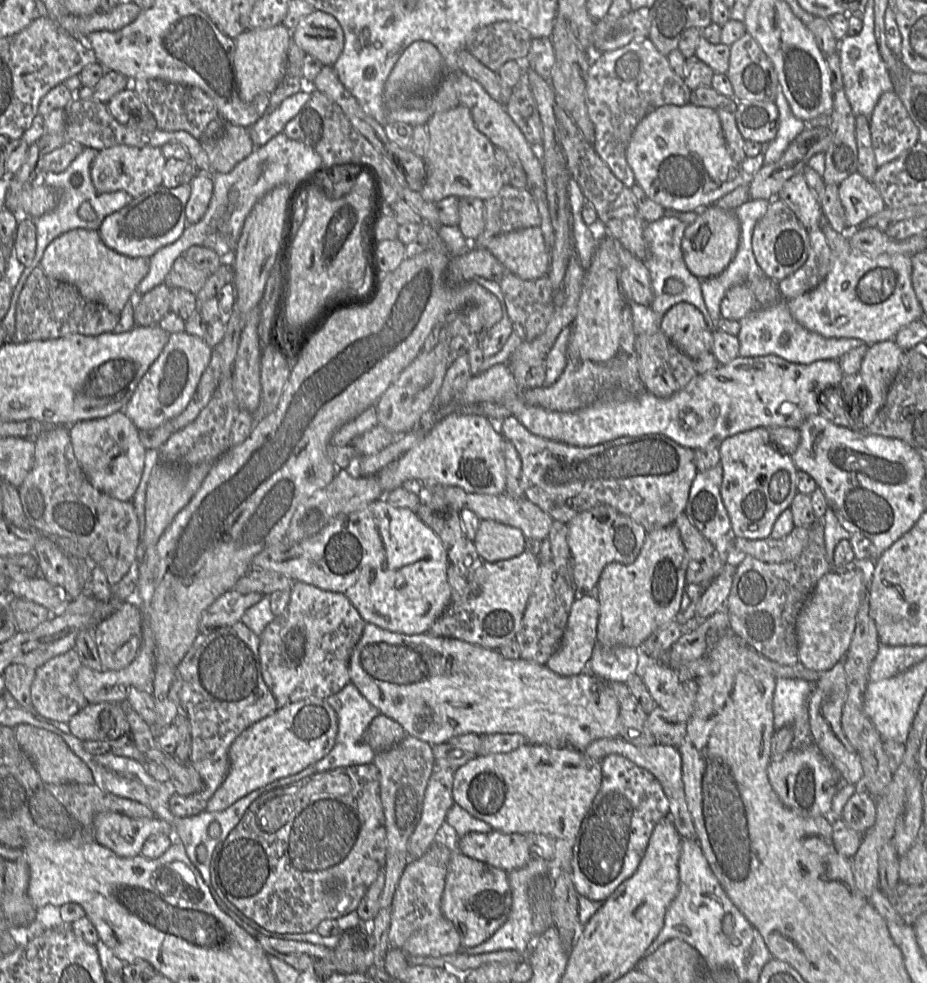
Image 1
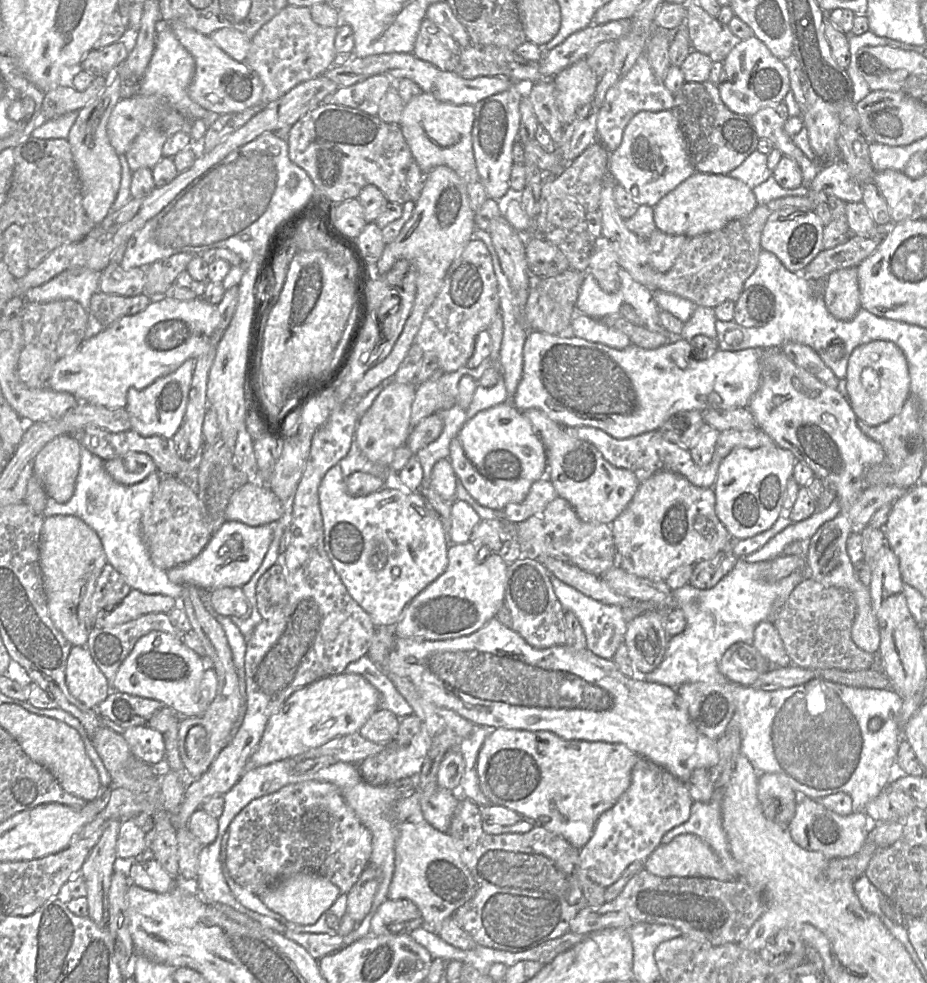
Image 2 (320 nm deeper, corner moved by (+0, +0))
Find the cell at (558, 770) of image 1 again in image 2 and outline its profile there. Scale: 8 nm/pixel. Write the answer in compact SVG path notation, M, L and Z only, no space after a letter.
M496 729L484 741L477 758L477 775L482 793L491 805L500 806L512 810L522 817L530 818L540 826L552 833L562 836L572 846L581 849L592 837L595 825L600 816L613 807L631 784L632 770L639 756L623 744L606 742L588 742L576 740L564 740L548 731L525 731L512 729Z

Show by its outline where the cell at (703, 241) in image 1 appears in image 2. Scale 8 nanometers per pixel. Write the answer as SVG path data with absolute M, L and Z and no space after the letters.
M696 171L653 207L653 215L658 230L692 237L719 230L730 221L748 215L757 205L753 190L741 180Z

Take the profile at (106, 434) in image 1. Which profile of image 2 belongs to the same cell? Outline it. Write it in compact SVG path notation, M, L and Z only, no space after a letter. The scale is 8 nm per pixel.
M138 452L106 460L104 467L116 482L124 485L138 483L157 470L150 456Z

